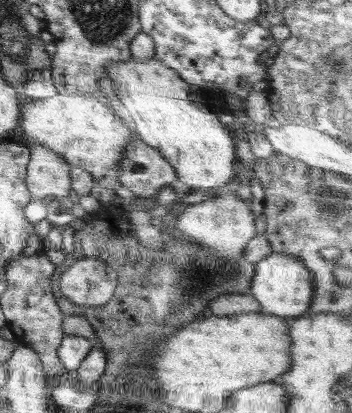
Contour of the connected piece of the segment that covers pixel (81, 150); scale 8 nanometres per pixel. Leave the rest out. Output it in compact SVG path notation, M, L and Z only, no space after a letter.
M57 93L51 98L29 100L20 106L21 128L29 145L43 146L59 156L63 156L72 167L81 167L91 172L94 182L113 190L121 186L117 180L119 161L129 143L131 133L136 134L133 125L124 121L121 110L98 102L84 95L63 95Z

